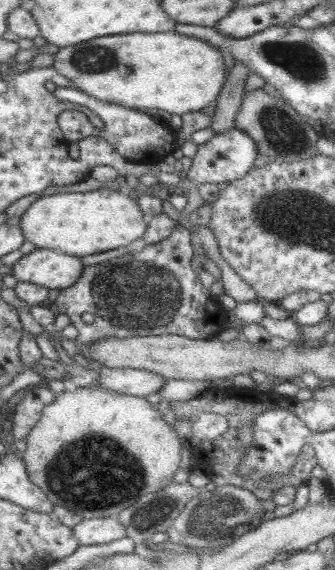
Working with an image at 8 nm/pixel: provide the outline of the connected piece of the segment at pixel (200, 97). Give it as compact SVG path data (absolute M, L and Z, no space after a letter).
M176 31L96 37L60 48L52 67L95 99L139 110L155 108L171 115L201 111L216 103L227 79L221 49Z

